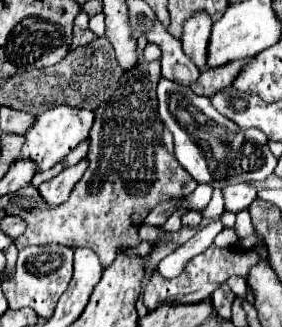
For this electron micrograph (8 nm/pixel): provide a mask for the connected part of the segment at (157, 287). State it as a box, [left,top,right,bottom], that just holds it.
[143,245,259,311]

